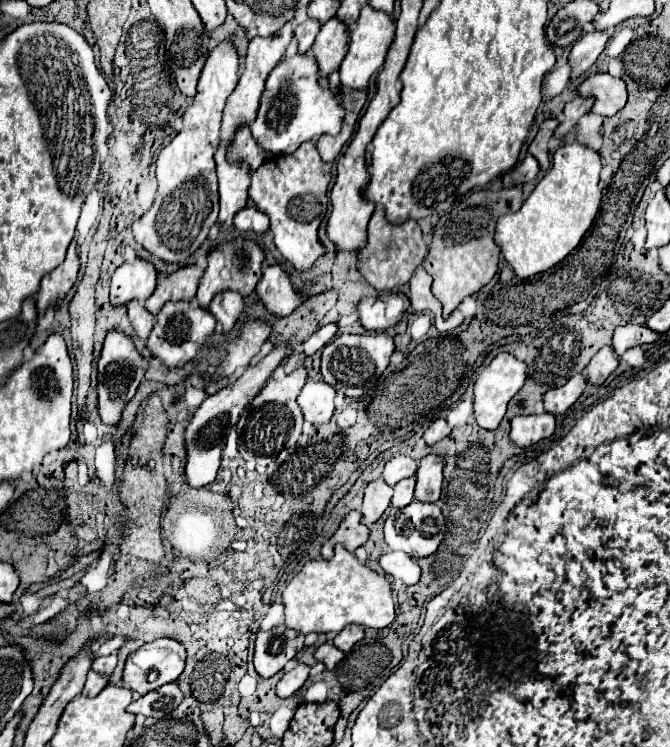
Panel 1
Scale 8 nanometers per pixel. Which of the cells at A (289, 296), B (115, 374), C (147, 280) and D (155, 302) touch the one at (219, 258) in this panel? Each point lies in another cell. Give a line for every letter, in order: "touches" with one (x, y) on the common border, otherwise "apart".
A: touches (260, 277)
B: apart
C: apart
D: touches (198, 285)

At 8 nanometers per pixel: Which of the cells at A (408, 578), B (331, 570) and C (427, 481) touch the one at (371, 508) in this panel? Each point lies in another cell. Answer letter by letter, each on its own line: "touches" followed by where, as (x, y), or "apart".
A: apart
B: apart
C: apart

